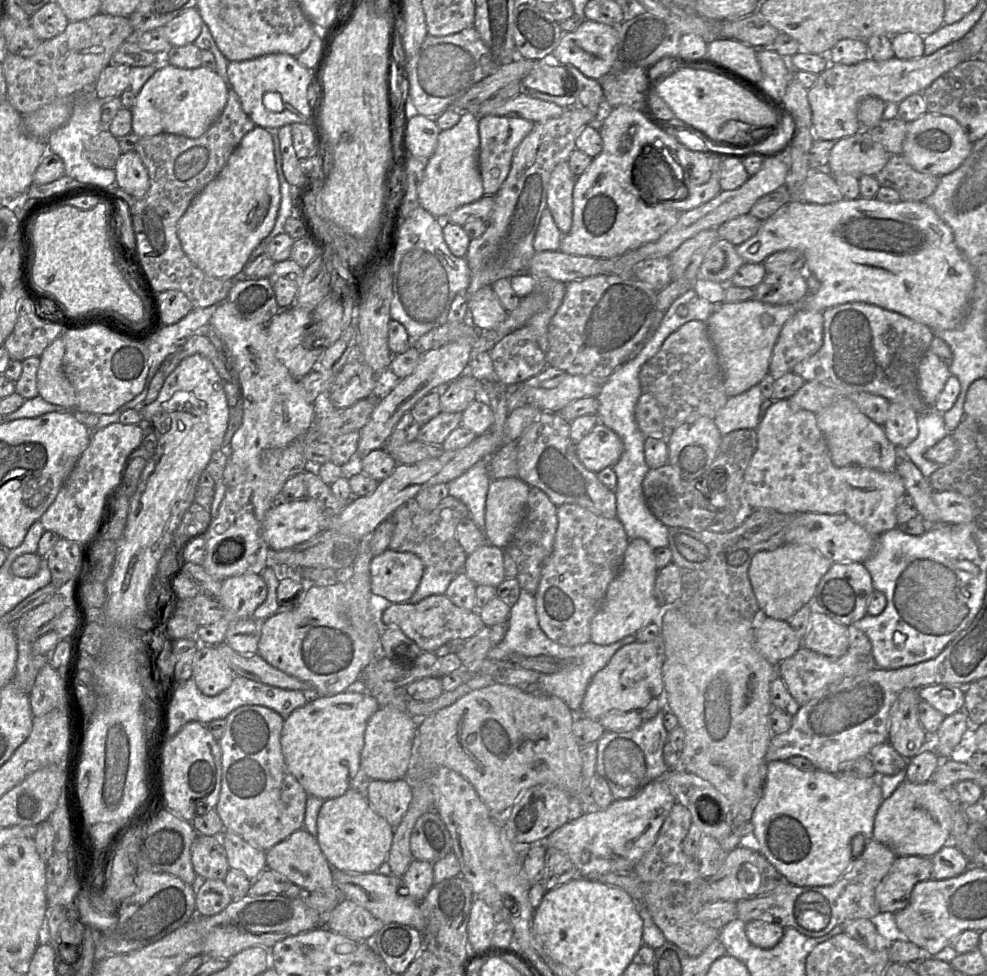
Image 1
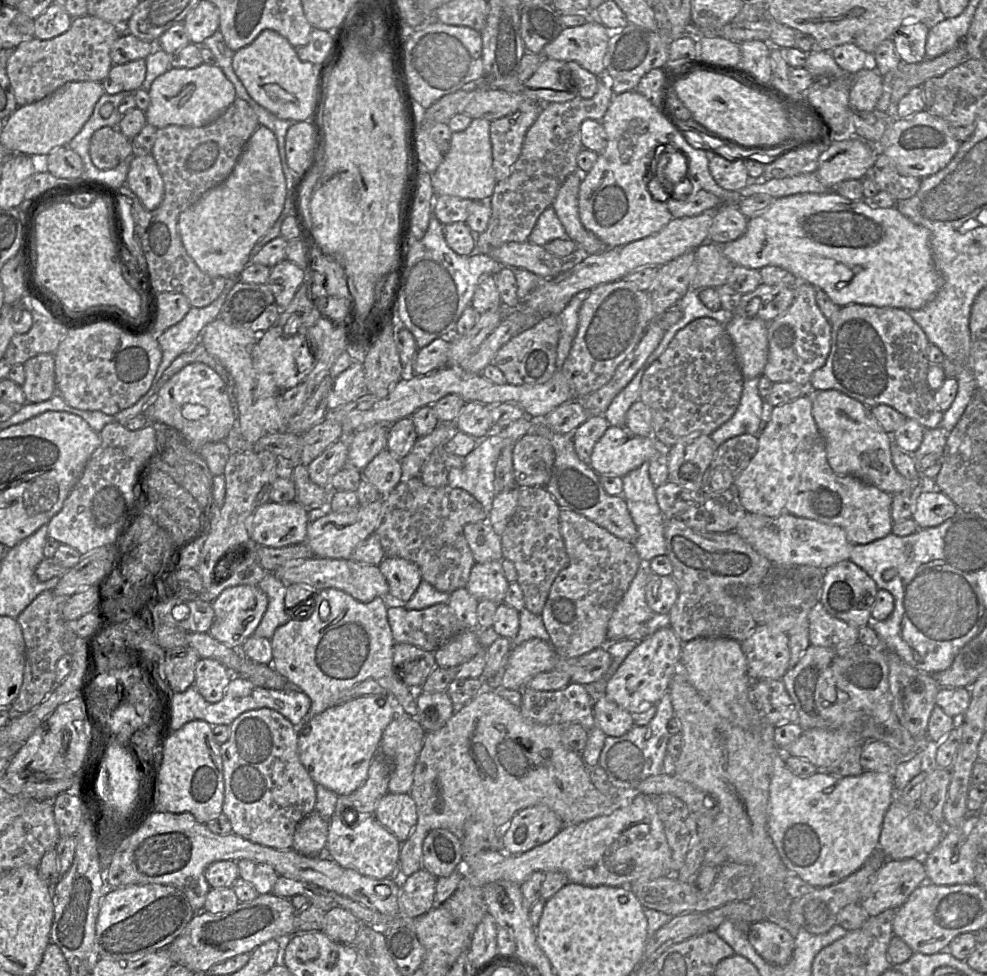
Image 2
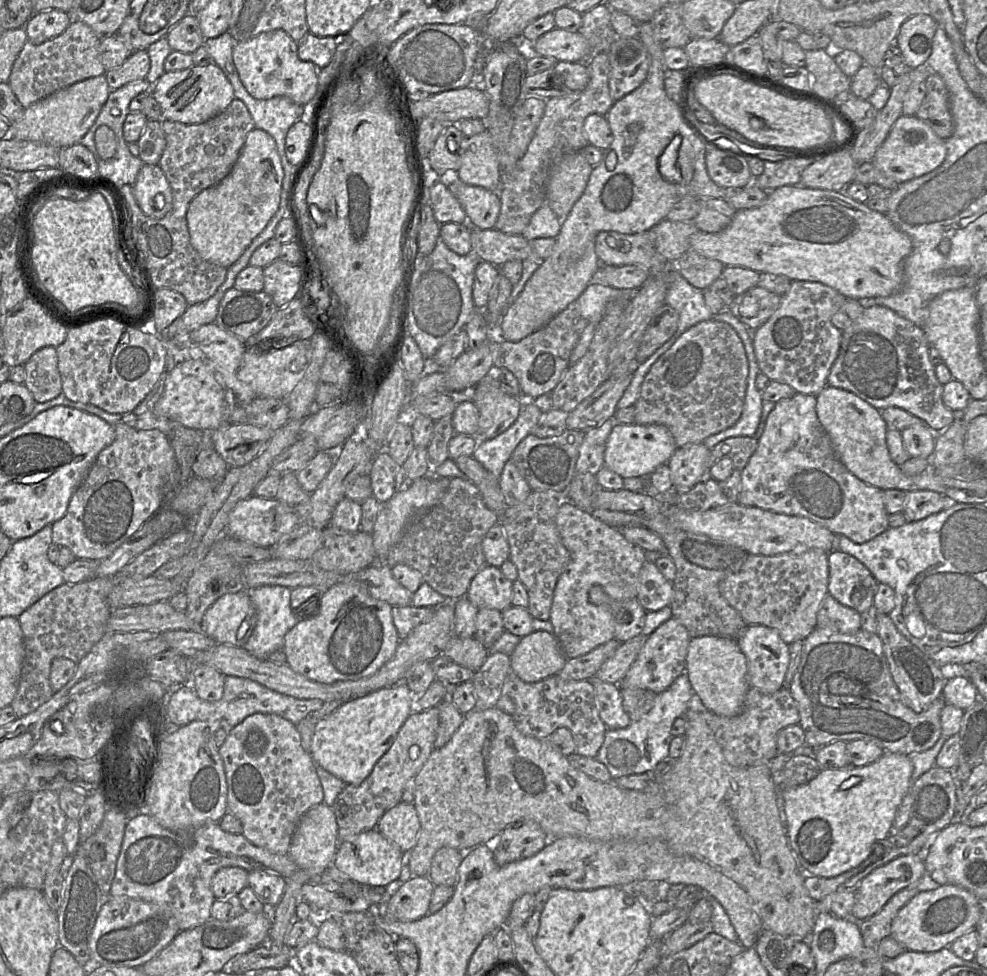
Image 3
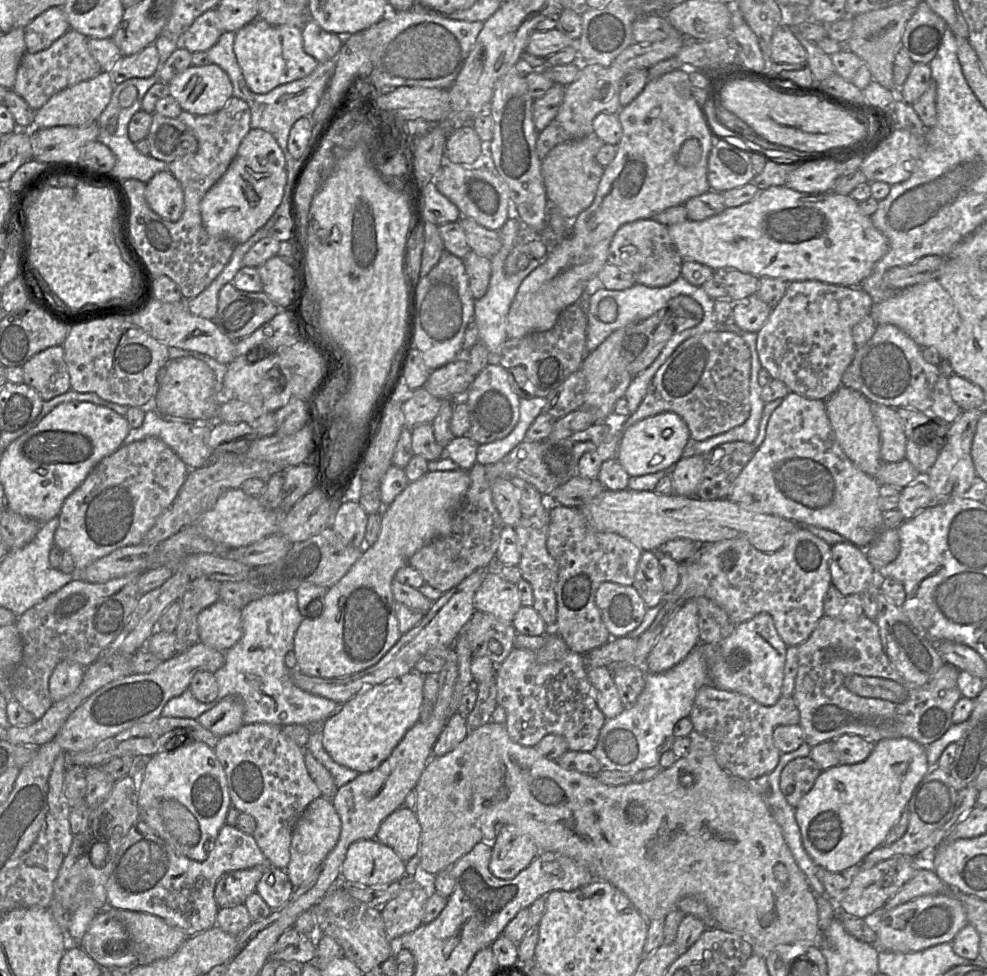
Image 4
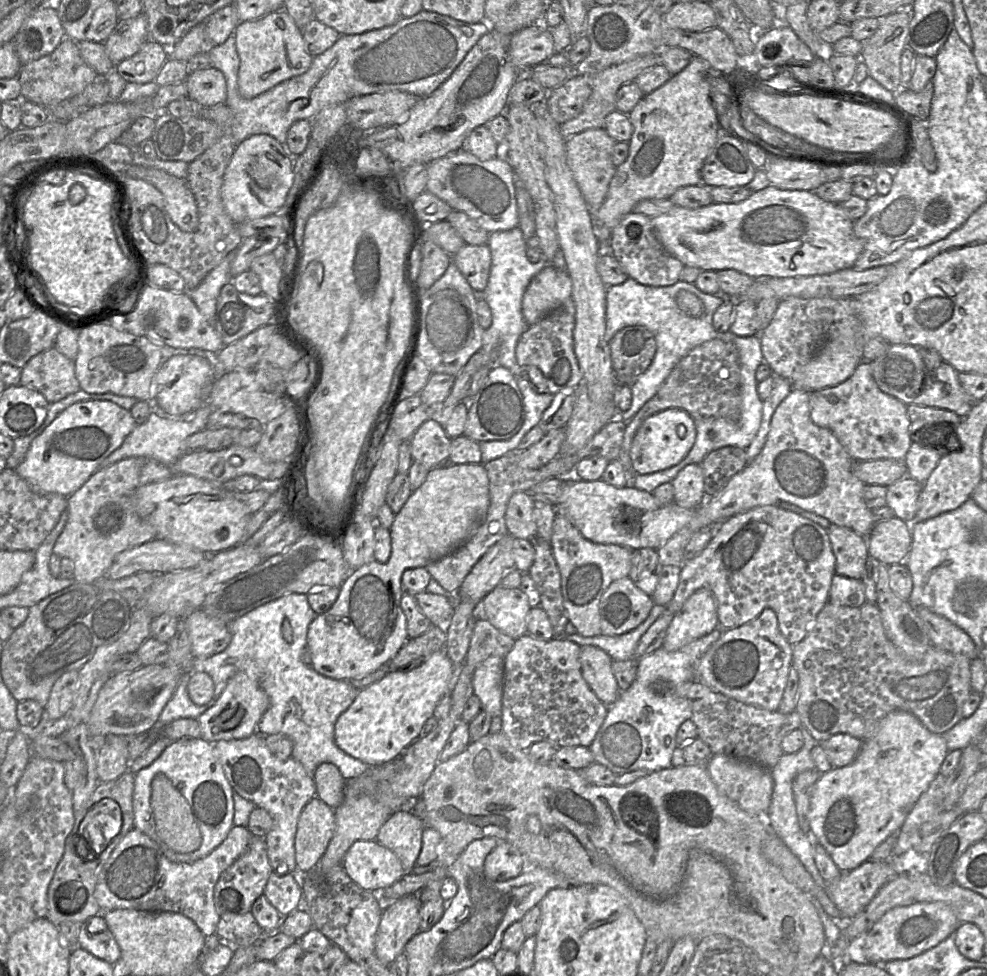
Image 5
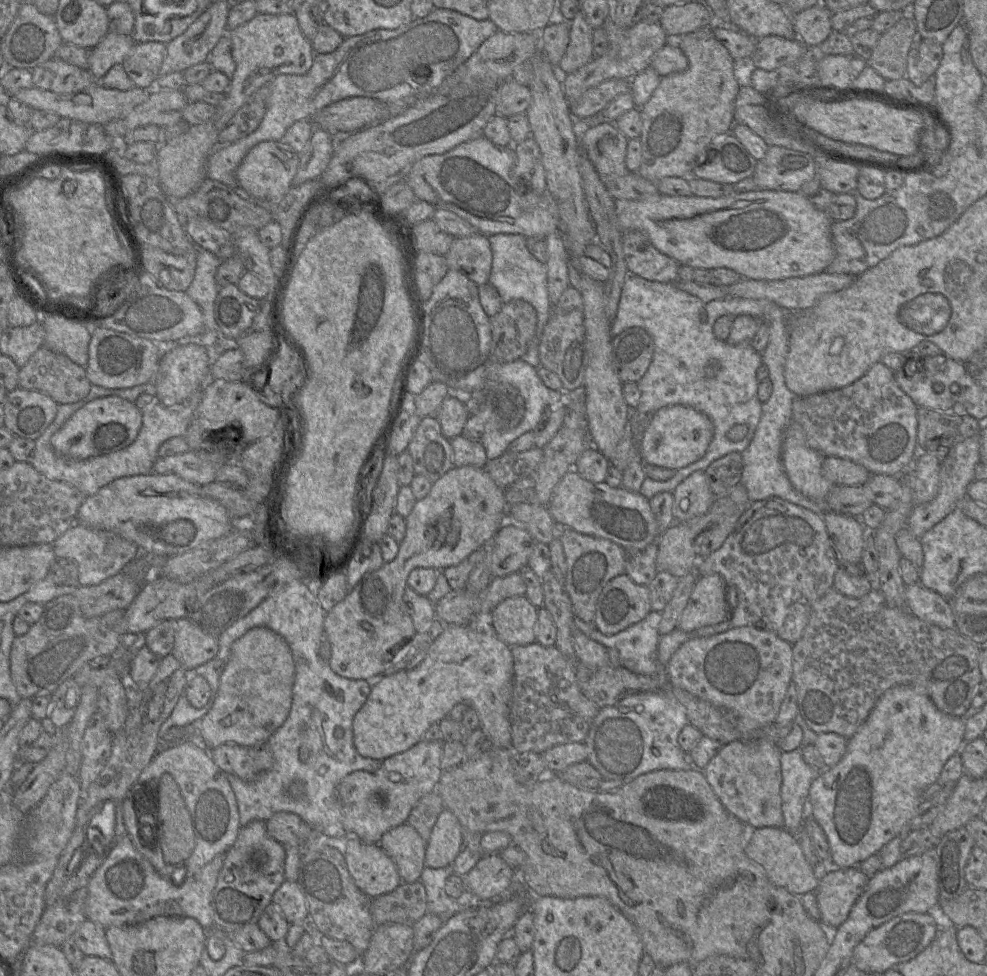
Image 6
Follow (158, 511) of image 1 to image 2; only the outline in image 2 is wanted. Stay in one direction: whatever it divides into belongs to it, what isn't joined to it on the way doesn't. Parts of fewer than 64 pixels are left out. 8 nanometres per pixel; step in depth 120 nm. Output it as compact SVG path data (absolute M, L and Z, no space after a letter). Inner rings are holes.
M200 362L190 363L186 365L185 367L183 367L176 374L174 374L159 390L158 395L157 395L157 400L151 406L147 406L146 404L144 405L143 415L148 419L148 424L149 423L164 423L168 426L171 426L177 429L182 434L184 439L188 442L188 445L192 449L192 451L198 451L201 448L201 446L207 442L224 441L227 438L228 434L232 430L235 430L237 428L237 420L235 420L224 381L211 367Z

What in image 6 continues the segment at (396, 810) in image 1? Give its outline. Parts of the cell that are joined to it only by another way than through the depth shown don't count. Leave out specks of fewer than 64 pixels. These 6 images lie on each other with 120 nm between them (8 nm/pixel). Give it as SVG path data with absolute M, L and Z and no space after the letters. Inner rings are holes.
M407 822L393 827L381 837L381 848L393 859L402 882L420 880L425 867L426 843Z

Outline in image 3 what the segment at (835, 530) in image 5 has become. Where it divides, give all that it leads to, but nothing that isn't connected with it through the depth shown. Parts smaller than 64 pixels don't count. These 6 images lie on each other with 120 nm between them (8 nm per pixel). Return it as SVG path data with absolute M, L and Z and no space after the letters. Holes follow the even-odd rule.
M839 550L828 554L828 594L862 614L873 607L879 583L855 557Z

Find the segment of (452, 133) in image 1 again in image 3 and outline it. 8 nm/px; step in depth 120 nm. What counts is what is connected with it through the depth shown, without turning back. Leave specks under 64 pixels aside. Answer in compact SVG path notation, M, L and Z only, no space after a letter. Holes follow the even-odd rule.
M488 130L465 137L458 149L461 165L456 176L462 182L498 191L500 170L497 153Z

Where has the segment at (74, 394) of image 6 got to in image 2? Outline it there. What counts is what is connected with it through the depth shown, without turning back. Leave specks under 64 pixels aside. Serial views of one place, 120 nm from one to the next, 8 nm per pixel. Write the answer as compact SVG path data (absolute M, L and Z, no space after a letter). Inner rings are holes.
M40 354L23 364L25 382L22 385L27 403L49 400L57 393L53 354Z

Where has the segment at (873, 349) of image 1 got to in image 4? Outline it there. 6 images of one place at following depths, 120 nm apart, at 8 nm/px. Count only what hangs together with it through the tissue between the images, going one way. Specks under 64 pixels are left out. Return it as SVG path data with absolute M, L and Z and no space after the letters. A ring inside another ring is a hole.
M892 324L877 325L871 339L856 348L841 384L861 393L871 403L895 409L912 408L935 415L948 423L954 422L962 413L951 397L948 377L940 371L938 365L928 363L922 356L922 348Z

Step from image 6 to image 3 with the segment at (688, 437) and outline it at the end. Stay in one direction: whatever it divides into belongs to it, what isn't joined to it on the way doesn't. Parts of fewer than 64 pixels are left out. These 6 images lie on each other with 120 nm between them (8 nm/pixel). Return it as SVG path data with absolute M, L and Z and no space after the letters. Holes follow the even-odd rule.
M617 423L608 437L604 454L604 467L628 477L648 477L657 467L667 464L677 449L675 440L664 425L639 425Z

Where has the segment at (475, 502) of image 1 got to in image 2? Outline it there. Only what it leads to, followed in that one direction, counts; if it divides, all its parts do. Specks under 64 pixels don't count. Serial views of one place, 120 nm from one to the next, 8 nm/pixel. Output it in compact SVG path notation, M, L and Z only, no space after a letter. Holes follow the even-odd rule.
M523 415L510 425L495 429L488 436L478 441L476 447L464 458L461 468L448 470L448 485L452 488L461 488L475 497L489 515L496 495L494 470L501 450L508 445L514 445L522 436L532 431L535 420L528 415Z

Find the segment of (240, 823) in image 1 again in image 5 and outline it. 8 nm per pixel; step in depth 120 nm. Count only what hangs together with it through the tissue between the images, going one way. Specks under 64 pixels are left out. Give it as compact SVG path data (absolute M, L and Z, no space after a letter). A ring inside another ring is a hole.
M256 731L244 739L217 741L214 750L232 790L257 808L266 810L273 819L273 826L264 837L272 870L280 875L298 874L294 847L297 823L304 807L316 797L315 782L313 776L294 758L281 760L275 757L266 746L263 736Z

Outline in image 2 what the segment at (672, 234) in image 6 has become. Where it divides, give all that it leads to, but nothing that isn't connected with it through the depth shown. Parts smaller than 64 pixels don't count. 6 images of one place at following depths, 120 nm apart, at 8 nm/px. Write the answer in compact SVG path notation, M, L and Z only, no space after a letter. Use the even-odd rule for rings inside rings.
M829 190L823 194L804 193L787 197L777 198L771 205L759 215L748 220L745 233L738 239L721 246L722 253L734 265L748 269L760 270L766 266L782 268L793 274L799 282L807 282L815 288L824 291L830 300L841 308L851 304L860 304L875 307L893 307L906 311L917 310L928 304L939 292L943 285L943 278L938 271L931 249L931 235L928 229L912 222L901 214L894 206L892 208L875 208L869 201L849 200L842 197L834 190Z

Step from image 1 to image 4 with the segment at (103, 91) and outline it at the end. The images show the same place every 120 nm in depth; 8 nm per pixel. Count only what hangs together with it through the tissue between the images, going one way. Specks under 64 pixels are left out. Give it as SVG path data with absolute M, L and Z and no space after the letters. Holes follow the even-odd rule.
M154 44L130 56L124 56L110 73L114 86L131 78L148 78L156 73L159 53Z

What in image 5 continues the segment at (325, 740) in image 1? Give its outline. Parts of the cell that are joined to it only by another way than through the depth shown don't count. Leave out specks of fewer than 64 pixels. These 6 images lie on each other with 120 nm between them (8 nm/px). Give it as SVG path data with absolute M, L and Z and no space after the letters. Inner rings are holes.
M445 650L433 653L427 661L411 670L390 669L379 681L359 690L353 703L337 719L334 738L337 746L348 755L377 766L399 757L422 735L427 719L434 715L438 702L454 688L454 667Z

